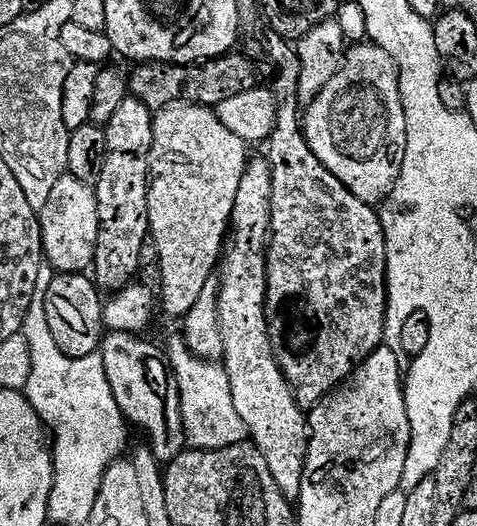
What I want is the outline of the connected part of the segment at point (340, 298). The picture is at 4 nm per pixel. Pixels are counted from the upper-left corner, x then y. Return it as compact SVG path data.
M271 29L263 30L263 46L267 49L267 54L271 57L271 62L275 65L275 83L273 89L275 91L276 99L279 103L279 115L275 121L275 127L269 139L269 147L271 146L271 154L269 153L269 161L271 163L271 175L273 176L273 200L271 201L271 236L269 239L269 247L267 250L267 326L271 330L271 341L275 343L275 352L279 359L279 365L283 368L283 373L286 374L288 380L291 382L291 388L295 392L295 398L299 401L299 405L304 408L317 406L319 401L327 397L333 390L338 390L340 386L344 385L354 374L356 368L365 361L376 348L384 345L383 333L386 330L387 320L387 241L385 240L385 232L383 231L383 220L380 211L376 209L372 203L363 202L357 196L353 196L353 192L349 192L349 188L345 188L345 184L341 184L341 180L337 180L337 176L333 176L333 172L329 172L325 168L325 164L321 164L321 160L317 160L315 153L309 148L307 143L307 136L303 133L303 118L301 117L301 103L299 101L299 81L301 80L301 64L299 63L299 56L296 47L290 41L282 38L277 32Z

